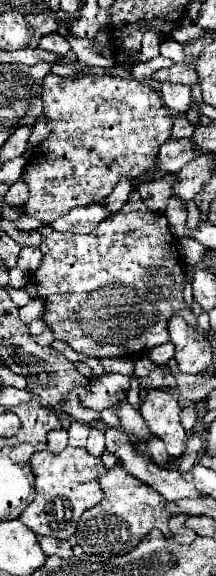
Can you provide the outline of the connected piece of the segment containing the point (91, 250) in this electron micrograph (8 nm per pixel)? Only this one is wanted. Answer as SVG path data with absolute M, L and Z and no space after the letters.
M138 191L130 193L128 203L120 213L106 217L92 233L50 233L42 239L40 251L44 253L40 267L28 279L36 287L38 299L44 301L42 321L52 329L58 341L66 341L76 353L86 357L126 357L170 341L168 319L172 315L184 317L192 327L196 315L184 303L186 277L180 263L178 239L168 227L164 213L150 211L140 199Z

